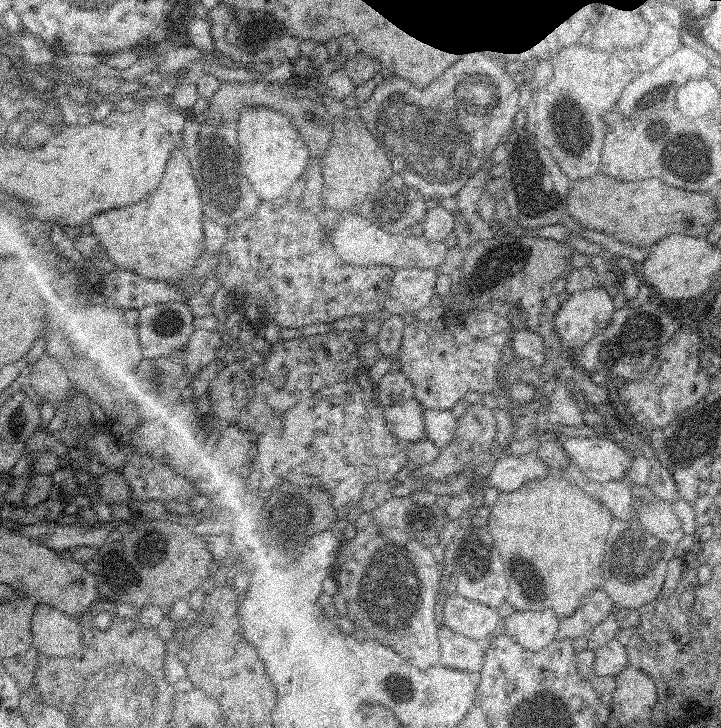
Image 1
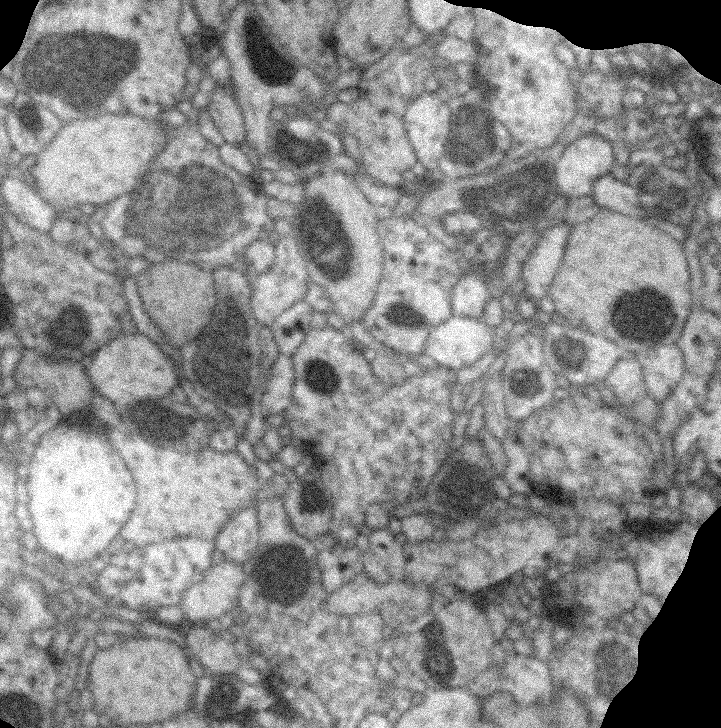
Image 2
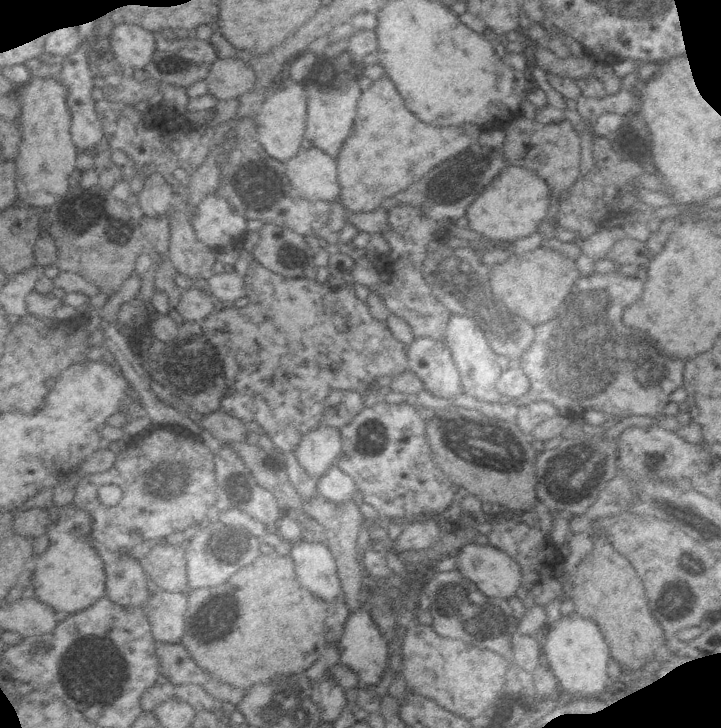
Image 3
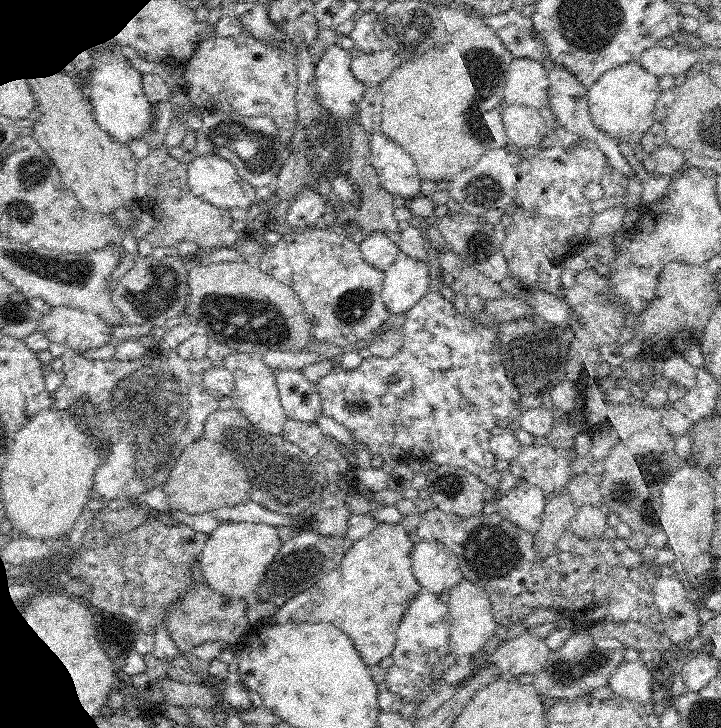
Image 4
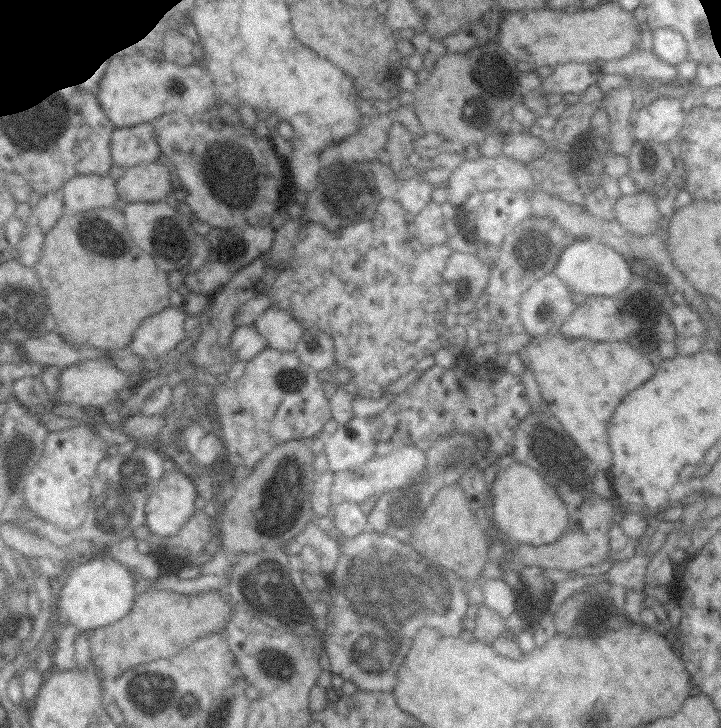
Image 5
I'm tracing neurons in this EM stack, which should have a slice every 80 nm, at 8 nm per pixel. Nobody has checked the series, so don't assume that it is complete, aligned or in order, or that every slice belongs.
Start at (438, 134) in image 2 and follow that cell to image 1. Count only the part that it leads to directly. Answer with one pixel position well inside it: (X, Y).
(584, 313)

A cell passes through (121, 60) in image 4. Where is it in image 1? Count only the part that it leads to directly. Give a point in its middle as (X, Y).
(683, 266)

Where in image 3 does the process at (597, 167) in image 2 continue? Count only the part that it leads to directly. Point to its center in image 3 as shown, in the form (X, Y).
(363, 647)

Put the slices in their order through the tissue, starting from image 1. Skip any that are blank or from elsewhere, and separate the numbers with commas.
1, 5, 3, 4, 2

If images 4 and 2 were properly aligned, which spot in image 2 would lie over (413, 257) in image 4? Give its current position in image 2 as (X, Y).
(476, 335)

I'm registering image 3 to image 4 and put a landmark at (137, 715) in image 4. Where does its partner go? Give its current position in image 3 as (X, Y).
(622, 54)

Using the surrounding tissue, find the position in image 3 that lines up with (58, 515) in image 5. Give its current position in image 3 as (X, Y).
(491, 676)

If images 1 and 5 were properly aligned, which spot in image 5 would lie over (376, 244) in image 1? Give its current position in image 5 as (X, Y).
(393, 474)

